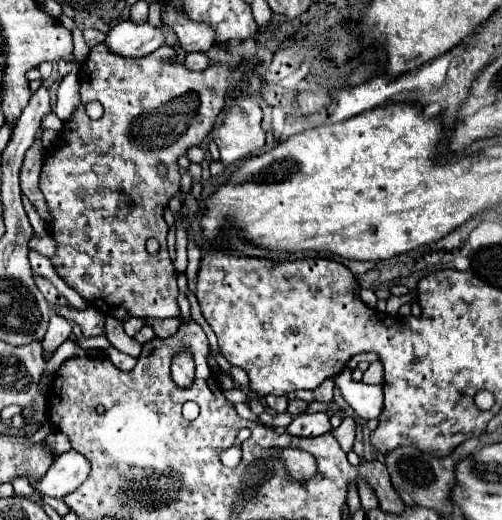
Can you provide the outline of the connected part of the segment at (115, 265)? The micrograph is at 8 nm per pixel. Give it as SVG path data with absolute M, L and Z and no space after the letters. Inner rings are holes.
M105 44L93 46L89 58L79 68L81 104L75 108L71 118L63 122L55 144L51 144L45 152L41 168L39 188L49 206L49 232L57 246L55 254L51 256L55 272L103 316L113 316L117 320L127 320L131 316L179 316L179 288L173 262L167 254L165 238L169 226L163 220L163 208L175 194L179 194L181 174L177 158L183 156L191 146L199 146L203 142L203 138L215 126L225 98L243 76L239 70L231 70L225 64L213 64L203 72L191 72L183 64L171 64L173 56L175 50L169 46L161 46L143 58L115 56L107 52ZM91 100L99 100L103 104L103 118L91 120L85 114L85 104ZM159 164L165 164L167 168L165 178L157 170ZM149 238L157 238L161 244L157 256L151 256L145 250L145 242Z

